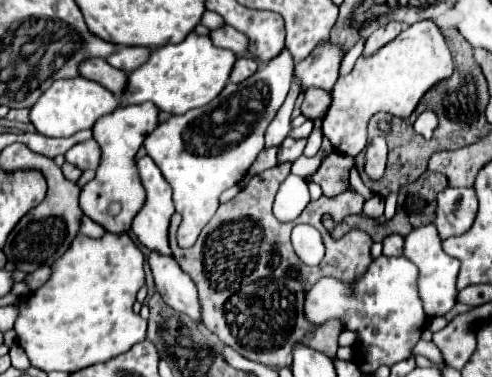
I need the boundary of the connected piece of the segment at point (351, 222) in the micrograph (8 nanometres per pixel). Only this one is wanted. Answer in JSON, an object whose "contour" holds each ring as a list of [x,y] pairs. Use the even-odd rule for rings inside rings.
{"contour":[[[421,174],[413,184],[407,184],[399,190],[397,194],[397,214],[393,220],[387,220],[383,224],[375,222],[373,218],[365,218],[363,214],[355,214],[355,216],[347,216],[345,220],[341,220],[339,224],[333,222],[331,216],[323,216],[323,226],[331,232],[333,238],[341,238],[345,236],[349,230],[353,228],[359,228],[363,232],[367,232],[373,242],[383,242],[385,236],[389,234],[401,234],[401,236],[407,236],[411,230],[419,228],[419,226],[425,226],[425,224],[431,224],[433,218],[435,218],[435,206],[437,206],[437,200],[435,196],[447,188],[447,178],[443,174]]]}

